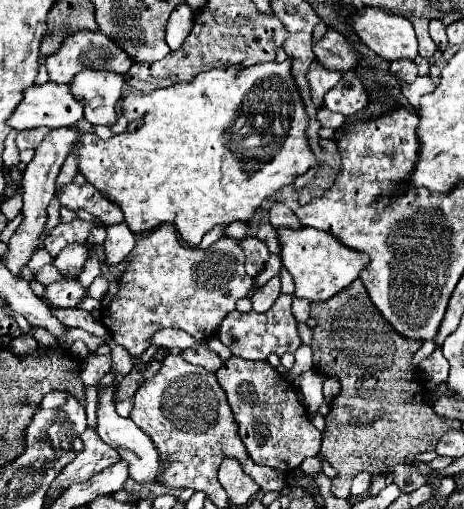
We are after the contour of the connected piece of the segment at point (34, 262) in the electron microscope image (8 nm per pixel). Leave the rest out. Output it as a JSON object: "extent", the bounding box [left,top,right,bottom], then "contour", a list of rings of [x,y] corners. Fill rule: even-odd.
{"extent":[27,248,53,278],"contour":[[[39,248],[35,254],[29,260],[27,266],[29,267],[33,278],[35,278],[36,273],[46,264],[53,262],[51,255],[45,250],[45,248]]]}

